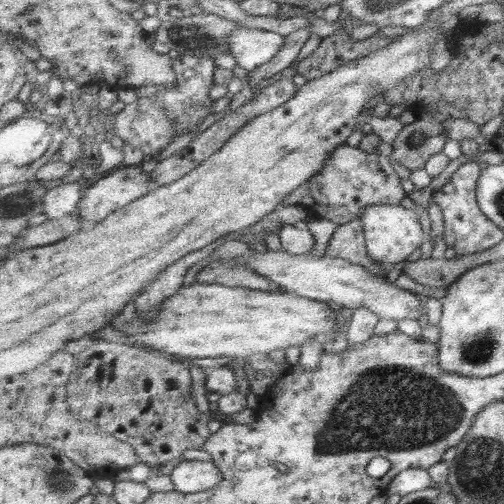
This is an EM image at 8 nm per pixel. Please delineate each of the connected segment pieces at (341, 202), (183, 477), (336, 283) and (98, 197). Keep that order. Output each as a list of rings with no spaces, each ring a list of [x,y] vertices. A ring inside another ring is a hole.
[[[347,144],[341,145],[333,152],[333,158],[329,158],[325,164],[325,170],[295,190],[286,198],[285,205],[307,206],[320,217],[340,225],[359,219],[367,206],[401,205],[408,193],[403,190],[402,179],[397,176],[393,165],[391,157],[369,154]]]
[[[183,460],[171,471],[175,491],[200,493],[215,488],[222,481],[221,469],[214,461]]]
[[[267,251],[256,253],[254,257],[246,257],[247,265],[251,271],[257,271],[259,275],[279,283],[282,290],[291,294],[301,295],[317,301],[332,300],[346,308],[368,308],[381,318],[387,320],[417,320],[421,316],[421,303],[425,303],[425,297],[398,288],[389,278],[381,275],[373,275],[365,267],[351,263],[344,258],[325,255],[311,256],[307,254],[293,254],[287,251]]]
[[[140,165],[120,166],[112,174],[85,188],[77,214],[83,217],[83,221],[91,221],[91,225],[104,222],[117,210],[145,197],[154,188],[152,174],[143,172]]]

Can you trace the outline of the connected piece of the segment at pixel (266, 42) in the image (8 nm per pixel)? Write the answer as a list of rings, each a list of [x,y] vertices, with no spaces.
[[[243,27],[230,34],[228,45],[238,66],[251,72],[271,61],[285,41],[286,36],[278,32]]]

